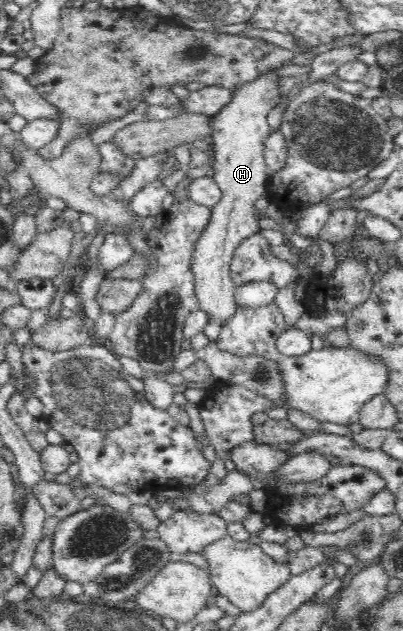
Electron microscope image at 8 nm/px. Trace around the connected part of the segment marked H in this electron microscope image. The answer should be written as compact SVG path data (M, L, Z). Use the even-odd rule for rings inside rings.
M279 68L269 70L260 74L256 80L246 82L242 86L238 86L236 90L232 91L232 95L226 106L223 106L215 115L213 115L212 136L209 142L213 145L215 156L214 175L213 179L218 183L218 187L222 189L222 200L212 207L212 218L210 224L206 226L204 234L200 240L196 242L194 248L194 264L192 264L192 271L194 271L194 280L197 283L195 290L196 298L198 299L198 306L202 307L209 317L218 319L220 326L222 326L227 318L235 311L237 302L235 301L235 288L232 283L229 273L229 266L234 250L237 246L247 238L259 232L259 226L255 216L253 216L254 204L267 192L268 172L266 163L264 161L265 143L271 136L271 127L266 121L268 114L273 108L276 108L284 98L280 92L280 80L284 80L286 76L280 74Z

